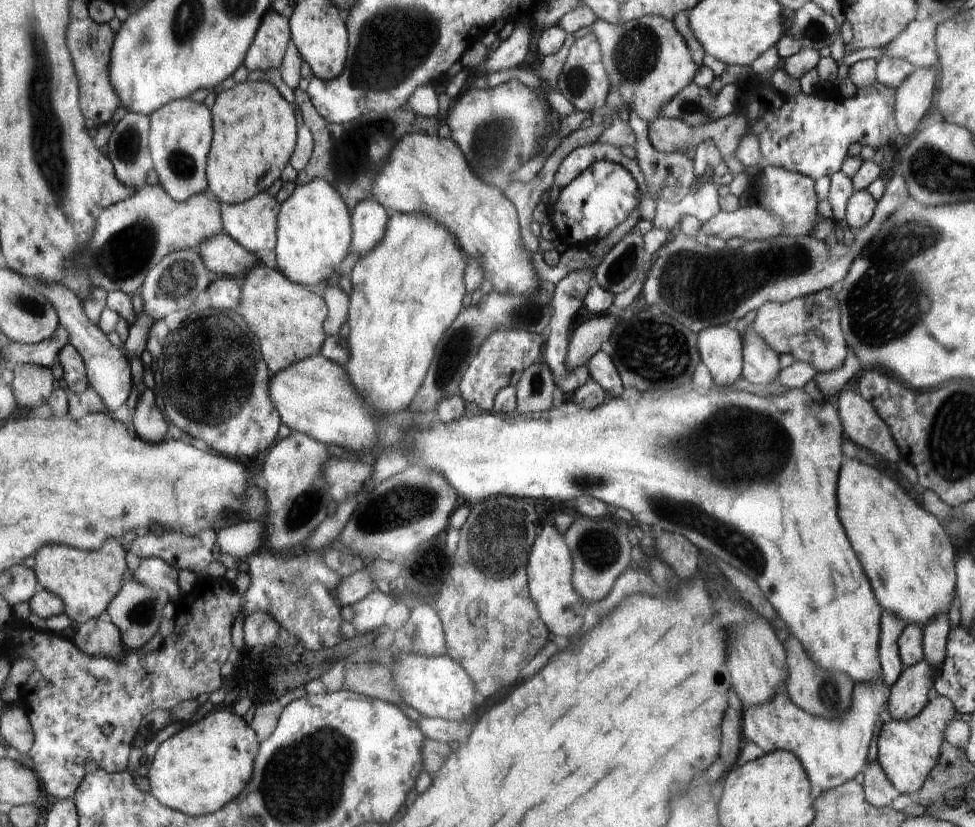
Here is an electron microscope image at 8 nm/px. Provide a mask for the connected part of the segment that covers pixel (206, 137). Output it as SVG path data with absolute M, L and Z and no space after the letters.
M176 99L152 113L149 119L149 151L160 186L176 201L187 201L195 194L202 194L210 185L206 171L213 141L210 110L192 99Z

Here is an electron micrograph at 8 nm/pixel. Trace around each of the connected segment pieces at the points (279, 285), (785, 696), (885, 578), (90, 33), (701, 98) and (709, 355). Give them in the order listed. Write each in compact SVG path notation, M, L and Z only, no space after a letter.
M262 262L246 272L241 287L242 301L238 312L261 342L262 358L272 375L282 373L308 357L321 354L327 340L324 324L328 317L328 306L324 298Z
M882 674L882 677L875 681L855 683L850 709L843 715L822 718L796 706L785 687L780 687L771 701L743 709L741 731L750 742L755 742L765 753L787 750L800 758L812 782L814 798L825 790L851 781L867 766L866 757L872 738L879 734L886 722L892 720L889 696L890 686L887 686Z
M858 460L844 462L844 474L840 474L840 522L844 522L852 546L856 546L860 562L864 562L864 574L868 574L872 586L876 586L876 598L884 602L884 610L892 610L905 624L919 624L922 628L938 613L949 612L956 590L954 548L940 522L924 512L896 482Z
M88 16L86 20L72 20L72 54L76 54L78 78L84 78L84 112L88 120L94 120L98 125L106 124L112 120L116 108L120 106L115 87L110 82L111 49L114 48L114 32L110 30L109 23L92 22Z
M692 82L674 100L664 105L657 116L678 119L688 126L696 127L707 121L707 114L711 113L715 107L715 98L710 94L709 88Z
M726 324L701 330L697 344L716 387L725 387L742 376L742 342L735 327Z

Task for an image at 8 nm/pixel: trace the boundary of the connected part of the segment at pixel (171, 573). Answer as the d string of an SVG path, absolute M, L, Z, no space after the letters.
M145 558L141 559L138 568L134 572L134 578L152 590L166 590L170 600L176 602L179 594L181 594L178 586L178 572L177 568L174 568L165 560Z

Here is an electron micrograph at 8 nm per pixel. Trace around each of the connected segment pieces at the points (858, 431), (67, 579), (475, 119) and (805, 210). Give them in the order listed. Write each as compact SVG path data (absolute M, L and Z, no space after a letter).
M842 390L835 399L839 402L844 432L852 442L872 450L874 454L884 456L888 462L900 460L891 429L871 402L854 390Z
M116 540L97 551L81 551L69 546L44 546L34 556L36 565L33 570L39 579L40 588L59 595L63 599L63 612L70 620L81 624L98 618L120 594L126 574L124 556L126 552Z
M511 79L490 89L476 88L465 93L461 92L453 101L446 120L450 127L450 138L458 143L472 170L485 183L499 189L508 188L511 182L514 182L512 174L538 152L540 142L544 140L546 134L549 134L551 122L547 116L552 108L540 91L520 83L518 79Z
M764 162L760 171L763 174L764 184L761 184L760 178L754 178L756 182L752 189L754 198L751 202L762 205L772 214L778 215L783 222L783 232L786 234L790 234L792 237L813 234L815 226L824 219L822 215L818 214L815 179L808 175L791 173L777 166L764 164Z

